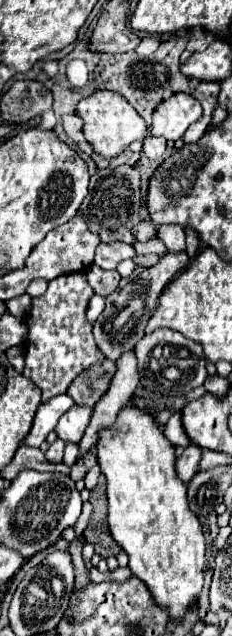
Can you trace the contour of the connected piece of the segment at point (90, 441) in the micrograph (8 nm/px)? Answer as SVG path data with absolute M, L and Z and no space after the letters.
M128 351L126 355L122 355L122 359L116 361L116 373L110 383L110 389L94 407L92 421L90 421L82 441L78 443L80 455L84 455L96 447L98 431L102 427L108 427L114 423L116 413L126 405L126 401L130 401L130 395L134 395L138 381L140 381L140 377L138 377L138 369L136 369L136 355L134 355L134 351Z

